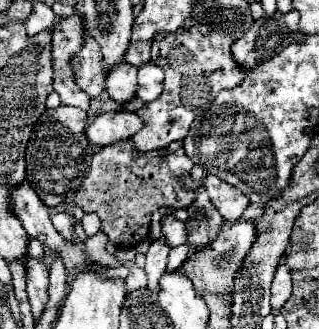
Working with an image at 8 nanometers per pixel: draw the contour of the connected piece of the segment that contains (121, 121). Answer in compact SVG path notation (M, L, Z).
M107 112L97 116L83 132L91 146L107 146L119 140L129 140L143 128L143 120L133 112Z

